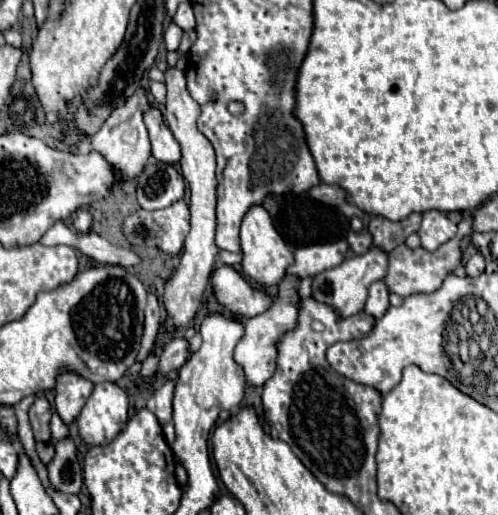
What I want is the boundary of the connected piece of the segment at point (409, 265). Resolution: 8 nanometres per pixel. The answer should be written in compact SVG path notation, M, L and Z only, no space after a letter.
M468 217L464 219L462 223L458 223L458 233L454 239L446 241L438 251L430 253L422 247L418 249L408 249L406 245L402 247L396 247L394 251L390 251L390 267L388 267L388 275L386 275L386 285L390 287L392 293L400 295L400 297L408 297L408 295L414 295L414 293L432 293L436 291L442 281L446 279L448 273L452 273L460 263L462 263L462 249L460 249L460 241L470 233L472 229L472 223L474 223L474 217Z

